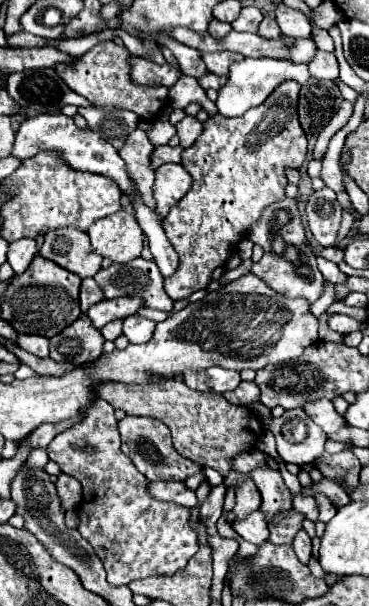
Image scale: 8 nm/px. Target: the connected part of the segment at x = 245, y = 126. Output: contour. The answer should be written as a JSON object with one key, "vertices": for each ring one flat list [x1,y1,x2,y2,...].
{"vertices":[[286,81,260,107,246,111,246,115,242,117,210,117,204,123,204,131,198,141,182,151,182,167,192,175,194,183,190,191,164,217,164,231,172,247,180,255,178,271,170,279,164,279,164,291,170,295,172,301,188,299,194,291,206,289,210,285,212,271,216,267,222,267,228,255,236,251,236,245,246,239,250,225,258,221,260,213,270,203,284,199,284,185,288,183,284,167,298,169,306,159,308,147,306,135,298,123,298,93,300,85,296,81]]}

